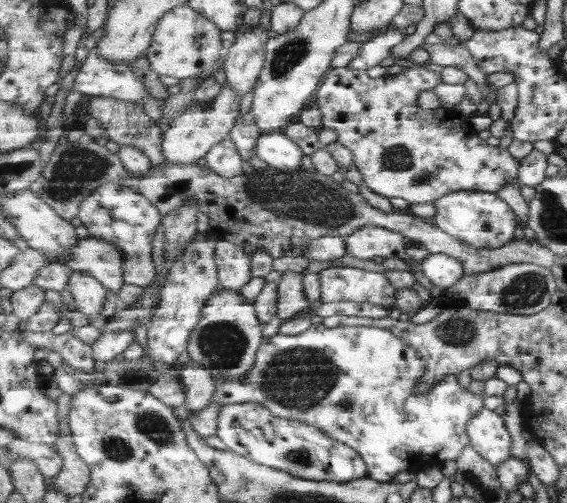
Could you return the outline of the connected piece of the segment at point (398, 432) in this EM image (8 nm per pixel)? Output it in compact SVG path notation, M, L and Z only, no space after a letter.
M323 322L315 323L306 332L296 336L288 336L277 332L271 337L264 337L260 348L257 350L254 368L246 372L242 380L226 381L217 385L217 391L214 394L214 398L212 398L212 403L214 405L230 405L256 402L258 405L268 408L268 410L272 411L279 418L293 419L311 426L316 426L318 429L326 432L331 438L337 439L339 442L345 443L347 446L357 450L366 462L369 478L379 482L389 482L393 481L396 474L406 469L406 466L402 466L405 459L418 460L424 463L427 461L436 462L438 464L443 463L445 460L457 462L460 454L464 452L464 448L472 444L469 434L470 420L476 418L484 410L485 395L476 395L468 392L468 389L458 382L457 375L445 377L444 380L431 386L428 394L418 395L417 386L420 385L421 378L425 376L427 370L426 361L417 353L417 350L413 346L410 346L405 339L398 338L391 330L368 325L330 328Z

